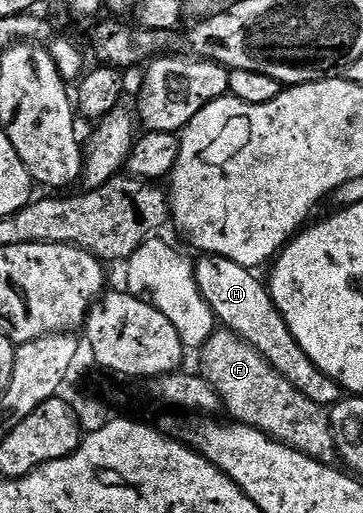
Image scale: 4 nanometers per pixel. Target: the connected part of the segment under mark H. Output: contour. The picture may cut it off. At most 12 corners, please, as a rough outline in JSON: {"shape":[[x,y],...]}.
{"shape":[[196,262],[217,321],[320,407],[343,399],[312,365],[256,274]]}

